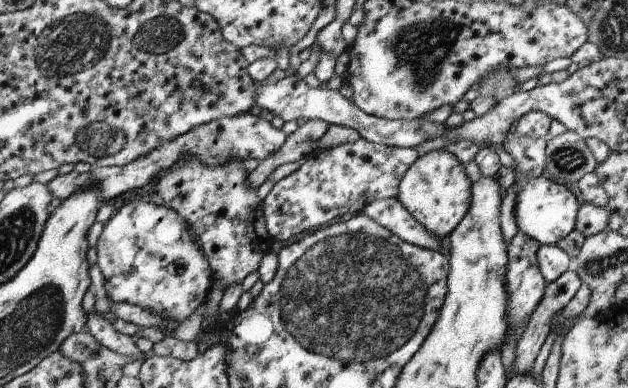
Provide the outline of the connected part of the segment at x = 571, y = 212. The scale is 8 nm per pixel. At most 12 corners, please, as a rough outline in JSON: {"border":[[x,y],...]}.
{"border":[[546,174],[519,179],[519,231],[553,245],[576,229],[579,201]]}

